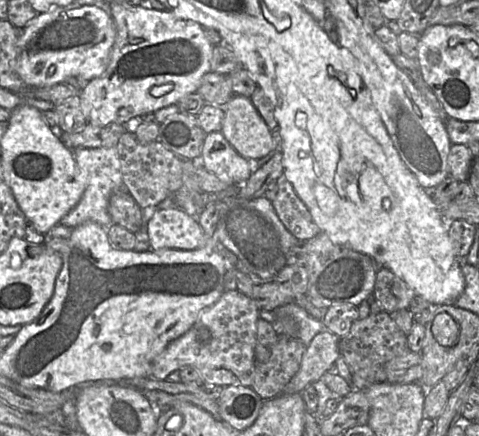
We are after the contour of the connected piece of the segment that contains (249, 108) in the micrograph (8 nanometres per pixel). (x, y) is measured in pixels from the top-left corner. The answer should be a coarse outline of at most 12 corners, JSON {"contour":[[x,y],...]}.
{"contour":[[250,98],[222,108],[221,132],[240,156],[273,151],[272,131]]}

